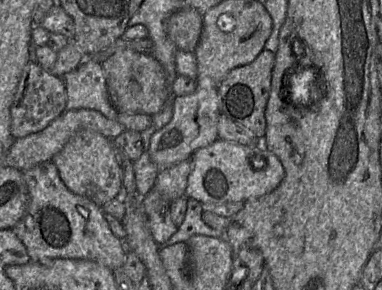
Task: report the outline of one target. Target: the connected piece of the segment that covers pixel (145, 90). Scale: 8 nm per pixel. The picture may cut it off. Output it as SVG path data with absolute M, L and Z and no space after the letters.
M132 49L115 52L102 62L108 93L113 105L121 112L153 116L171 95L163 66L151 54Z

